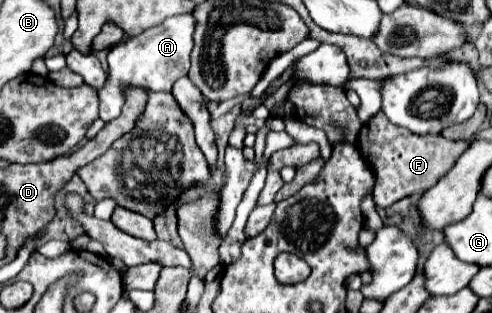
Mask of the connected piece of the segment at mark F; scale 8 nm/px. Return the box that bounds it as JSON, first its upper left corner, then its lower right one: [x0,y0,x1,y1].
[358,111,470,207]

